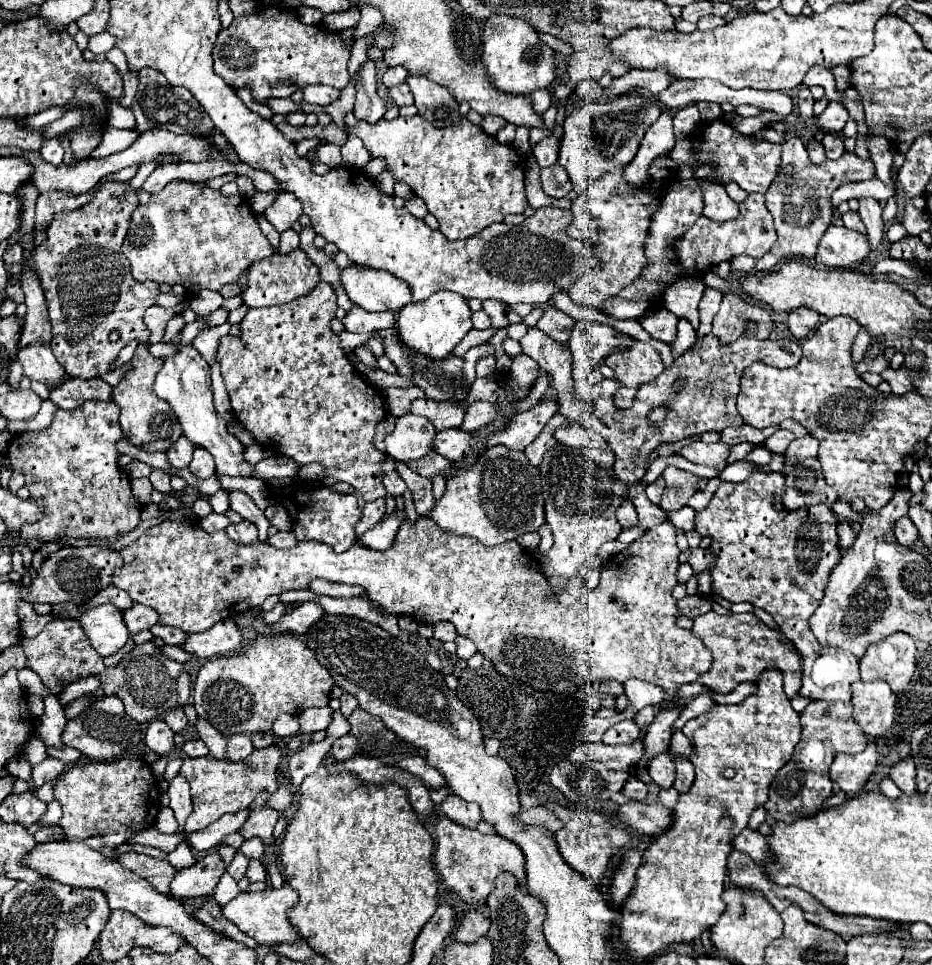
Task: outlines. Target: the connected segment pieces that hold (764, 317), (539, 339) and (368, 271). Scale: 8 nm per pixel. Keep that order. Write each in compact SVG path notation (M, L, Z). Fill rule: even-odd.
M728 293L722 299L722 307L714 317L712 323L712 333L720 339L722 345L732 345L744 331L744 323L752 319L758 323L758 331L756 337L758 339L768 339L770 331L772 331L772 317L766 309L762 309L760 305L752 305L746 303L740 295L736 293Z
M536 327L528 329L528 333L520 339L520 345L526 355L530 355L542 369L552 375L562 415L570 421L580 421L580 415L588 411L588 401L574 401L572 397L572 355L568 351L568 345L550 339Z
M352 263L350 267L340 269L340 283L342 283L342 289L346 291L348 299L366 311L386 311L386 309L400 311L400 307L404 307L404 303L412 301L412 295L408 295L408 285L382 269L372 269L372 267Z

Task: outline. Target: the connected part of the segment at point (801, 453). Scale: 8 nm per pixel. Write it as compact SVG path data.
M810 435L802 437L802 439L794 439L788 449L784 451L784 463L786 463L786 471L792 471L796 463L800 463L806 457L816 457L818 451L818 441Z

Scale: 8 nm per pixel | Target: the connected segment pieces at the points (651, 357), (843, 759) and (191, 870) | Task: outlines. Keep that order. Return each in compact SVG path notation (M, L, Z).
M636 341L628 351L616 351L606 357L606 365L616 371L616 379L622 383L622 391L616 391L616 407L626 409L632 405L636 387L640 383L652 383L662 373L660 353L642 341Z
M868 743L862 753L836 755L830 767L830 779L840 785L846 795L856 795L866 787L870 781L878 761L878 747L876 743Z
M212 849L202 859L198 859L192 867L184 867L174 873L168 895L178 901L196 895L210 895L224 871L226 871L224 859L216 849Z

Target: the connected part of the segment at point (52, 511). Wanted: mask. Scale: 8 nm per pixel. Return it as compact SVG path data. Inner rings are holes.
M88 401L72 411L58 409L54 413L54 423L40 431L40 433L22 433L14 435L8 445L8 459L14 471L24 473L26 477L26 489L30 491L30 499L44 499L44 515L40 521L24 523L20 529L22 539L38 539L44 545L46 543L60 543L56 537L70 537L70 539L88 539L90 543L108 541L106 545L100 545L104 549L114 549L116 539L122 535L128 535L138 527L142 505L130 491L130 481L118 467L118 451L114 443L122 439L122 431L118 425L118 413L120 409L110 403L98 403Z

